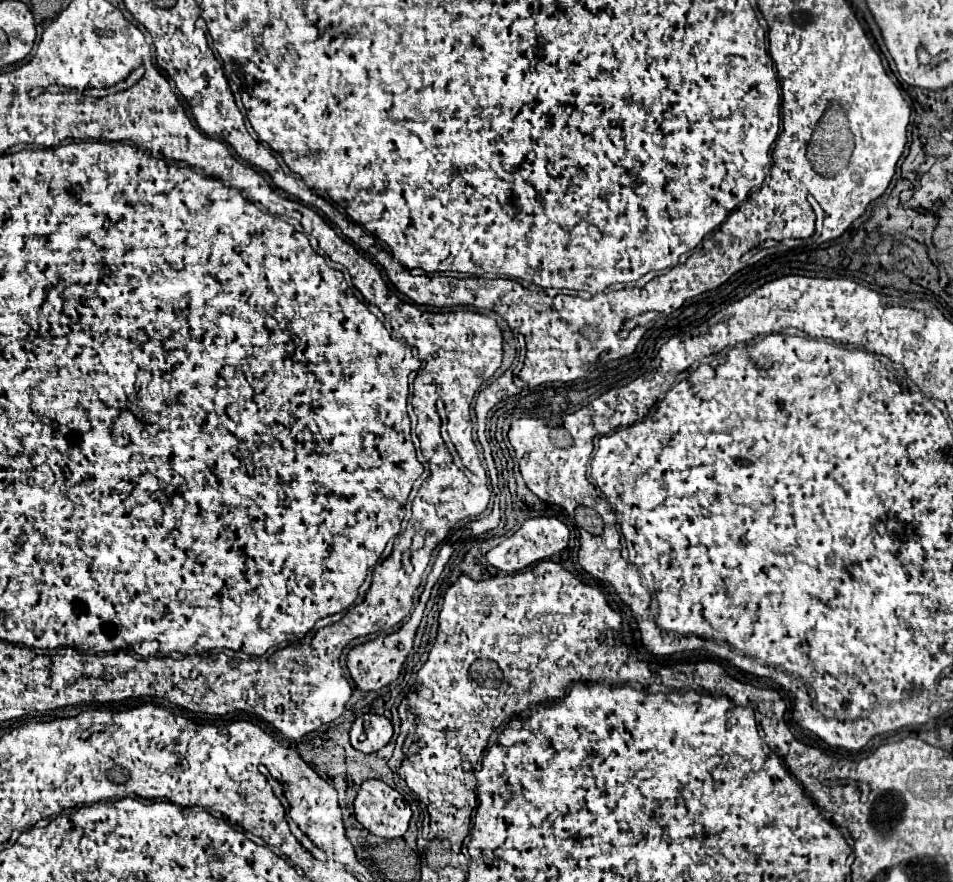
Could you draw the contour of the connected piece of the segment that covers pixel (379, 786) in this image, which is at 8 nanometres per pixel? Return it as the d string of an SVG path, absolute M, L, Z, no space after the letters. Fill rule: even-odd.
M366 780L354 800L356 820L380 838L400 838L413 812L409 805L398 808L396 798L400 794L382 780Z

